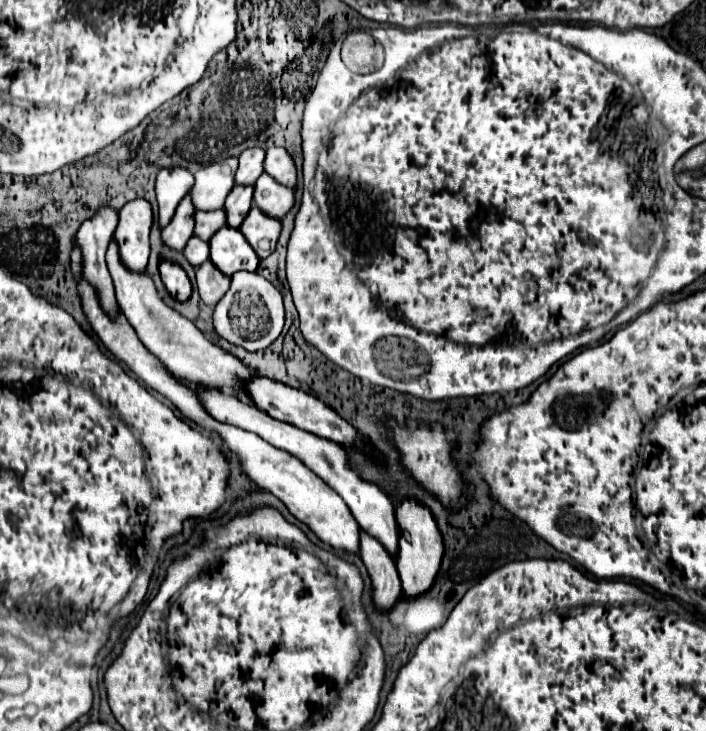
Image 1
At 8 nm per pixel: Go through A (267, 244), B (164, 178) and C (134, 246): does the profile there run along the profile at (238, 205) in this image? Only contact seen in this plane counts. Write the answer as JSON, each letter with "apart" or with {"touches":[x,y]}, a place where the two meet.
{"A":{"touches":[244,217]},"B":"apart","C":"apart"}

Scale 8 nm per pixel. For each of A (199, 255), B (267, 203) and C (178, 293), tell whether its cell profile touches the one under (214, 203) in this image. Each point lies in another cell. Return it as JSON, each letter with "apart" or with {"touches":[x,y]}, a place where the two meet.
{"A":"apart","B":"apart","C":"apart"}

